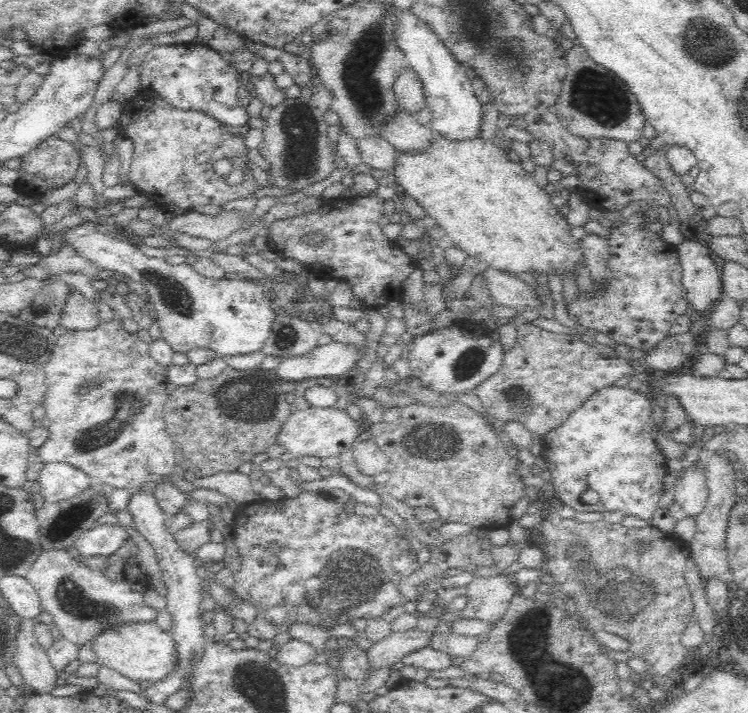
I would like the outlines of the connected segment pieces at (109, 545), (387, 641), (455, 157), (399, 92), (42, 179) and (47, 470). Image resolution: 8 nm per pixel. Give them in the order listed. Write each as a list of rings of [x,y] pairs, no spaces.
[[[106,522],[106,524],[94,524],[75,543],[80,558],[100,555],[110,557],[115,554],[124,542],[129,539],[126,527],[118,522]]]
[[[413,627],[408,630],[390,631],[386,638],[373,643],[367,651],[374,669],[394,668],[403,662],[404,656],[416,649],[430,645],[436,630],[420,630]]]
[[[434,132],[429,138],[427,145],[421,149],[395,149],[389,172],[394,174],[397,184],[405,192],[405,195],[417,200],[418,204],[426,211],[426,216],[434,219],[436,225],[440,225],[445,230],[446,236],[452,239],[458,248],[466,252],[467,255],[474,255],[480,257],[480,259],[484,259],[489,267],[512,274],[522,271],[534,272],[534,270],[540,270],[540,272],[548,274],[554,268],[560,273],[564,272],[564,270],[573,271],[576,268],[576,264],[583,261],[583,258],[581,258],[581,248],[577,245],[577,240],[570,235],[566,220],[564,220],[562,214],[551,203],[549,195],[545,192],[544,188],[538,187],[530,172],[526,172],[520,168],[520,163],[514,164],[504,150],[493,142],[484,140],[479,134],[473,137],[456,139],[456,137],[448,137],[444,133]]]
[[[404,66],[400,74],[396,74],[391,89],[398,107],[412,114],[426,107],[418,77],[408,66]]]
[[[57,135],[49,136],[46,140],[40,141],[36,148],[19,156],[19,159],[19,189],[22,194],[30,195],[32,198],[36,193],[64,186],[70,182],[74,178],[77,168],[83,162],[81,151],[73,150],[70,142],[60,139]]]
[[[67,463],[44,465],[38,478],[40,498],[48,504],[70,500],[90,490],[94,482],[80,469]]]

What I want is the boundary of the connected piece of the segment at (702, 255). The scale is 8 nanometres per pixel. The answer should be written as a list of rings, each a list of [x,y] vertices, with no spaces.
[[[691,238],[678,245],[682,282],[690,297],[690,308],[709,314],[710,306],[722,293],[720,272],[710,259],[706,240]]]

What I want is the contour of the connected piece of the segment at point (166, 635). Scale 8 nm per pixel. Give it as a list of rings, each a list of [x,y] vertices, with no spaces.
[[[154,621],[124,624],[114,630],[108,630],[94,638],[92,649],[96,653],[98,663],[116,669],[137,683],[141,680],[150,682],[166,680],[180,662],[180,651],[178,643],[174,641],[174,635],[158,627]]]

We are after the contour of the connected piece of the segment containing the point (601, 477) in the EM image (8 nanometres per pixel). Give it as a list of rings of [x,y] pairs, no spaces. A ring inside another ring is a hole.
[[[608,386],[602,387],[600,390],[593,392],[590,397],[587,398],[586,402],[583,402],[564,422],[560,423],[556,428],[550,428],[550,432],[546,432],[543,442],[542,456],[548,464],[548,472],[550,472],[550,482],[552,484],[553,490],[557,497],[563,502],[564,505],[574,508],[576,511],[598,511],[603,512],[606,510],[620,510],[626,515],[634,515],[639,518],[651,520],[654,511],[658,507],[658,499],[663,493],[661,486],[663,485],[664,476],[669,473],[669,468],[667,467],[668,459],[662,455],[662,451],[658,450],[654,438],[652,438],[652,432],[654,432],[655,423],[652,419],[652,402],[648,394],[634,391],[630,387],[617,387]],[[591,489],[598,494],[598,501],[595,504],[585,504],[580,500],[580,494],[584,491]]]

